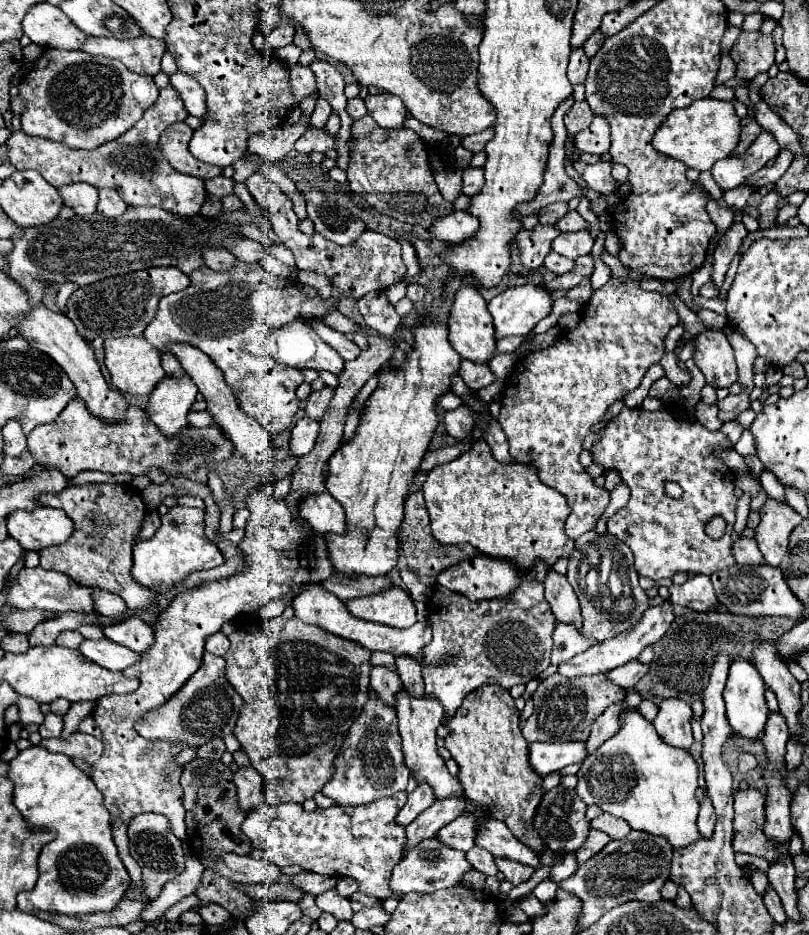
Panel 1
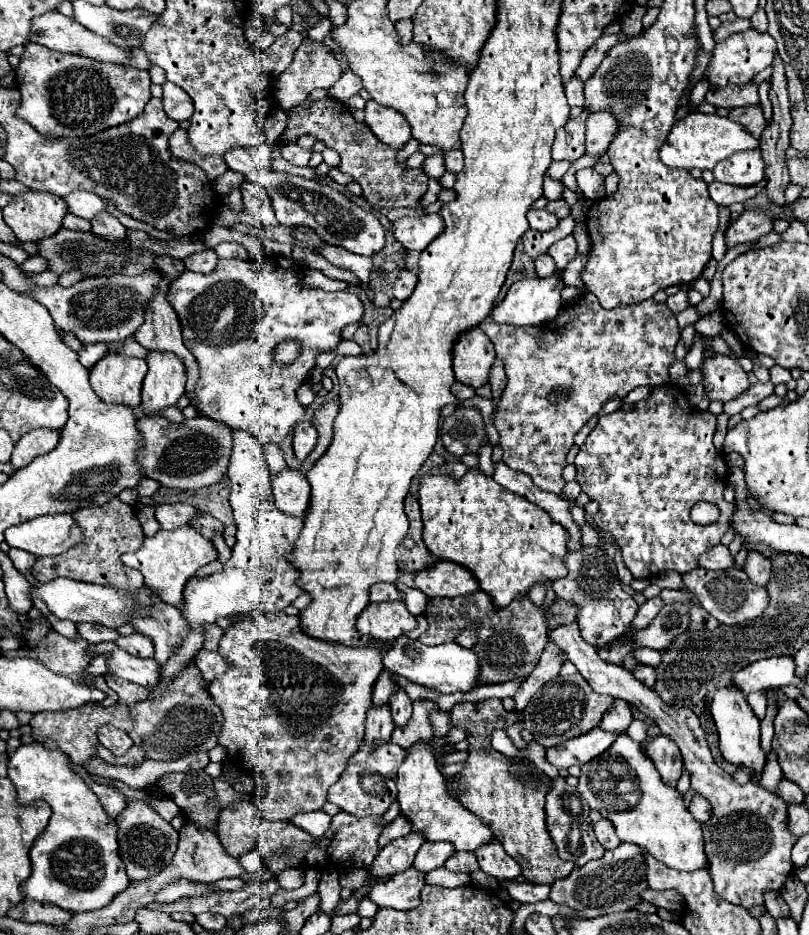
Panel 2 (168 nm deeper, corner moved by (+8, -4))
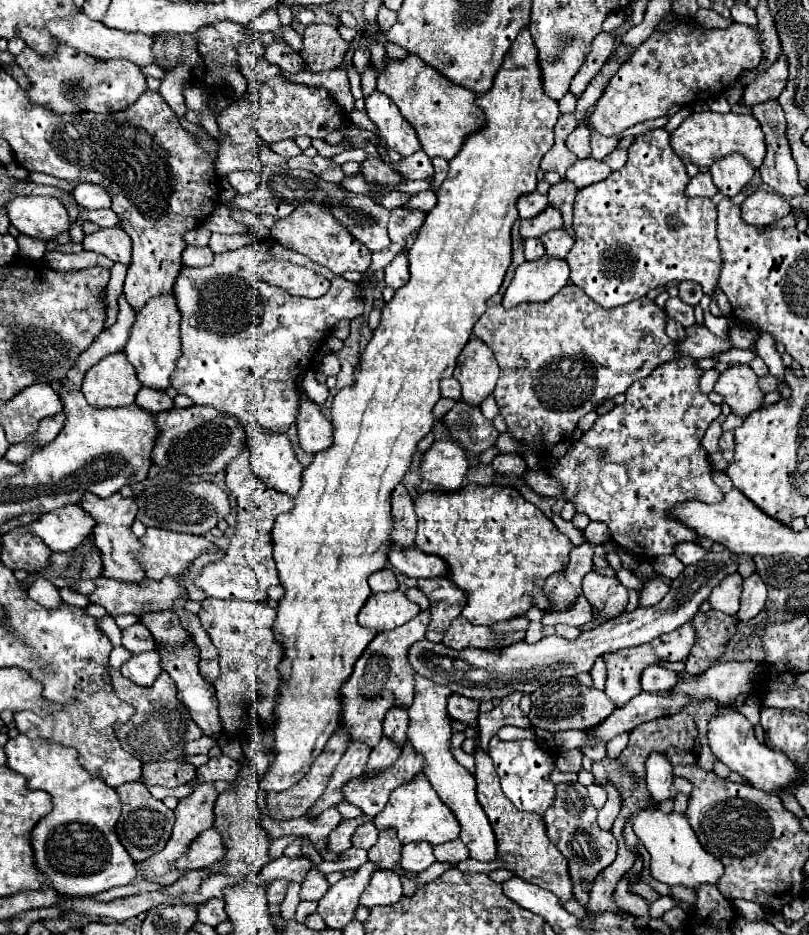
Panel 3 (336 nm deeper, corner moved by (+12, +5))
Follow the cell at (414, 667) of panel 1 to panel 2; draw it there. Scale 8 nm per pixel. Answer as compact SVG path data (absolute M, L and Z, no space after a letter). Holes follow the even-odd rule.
M398 689L392 697L390 697L390 711L392 711L392 719L396 727L402 727L408 723L408 719L412 717L412 701L406 695L404 689Z

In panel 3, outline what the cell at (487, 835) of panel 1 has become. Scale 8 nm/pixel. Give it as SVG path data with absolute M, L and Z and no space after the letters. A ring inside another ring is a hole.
M422 774L414 776L412 780L404 782L402 786L398 786L392 794L390 800L386 804L386 808L374 818L374 826L378 830L384 828L396 828L398 830L398 838L402 844L408 842L420 842L420 840L428 840L430 844L444 844L450 840L456 840L460 836L460 822L456 820L456 816L452 814L452 810L438 798L438 794L434 792L432 784L428 782L428 778Z

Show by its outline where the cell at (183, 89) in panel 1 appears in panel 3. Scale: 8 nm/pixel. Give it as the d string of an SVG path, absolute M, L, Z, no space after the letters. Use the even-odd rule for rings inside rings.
M178 66L176 70L166 72L166 76L160 80L160 96L164 98L164 102L178 114L184 116L186 114L186 104L184 104L184 84L188 82L190 74L188 68Z

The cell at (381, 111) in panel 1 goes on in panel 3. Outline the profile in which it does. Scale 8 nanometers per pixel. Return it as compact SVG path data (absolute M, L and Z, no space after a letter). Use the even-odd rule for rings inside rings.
M374 90L366 98L366 112L368 118L376 124L378 136L386 142L388 148L396 150L402 156L410 156L412 152L420 150L420 142L416 138L414 128L404 120L396 104L378 90Z

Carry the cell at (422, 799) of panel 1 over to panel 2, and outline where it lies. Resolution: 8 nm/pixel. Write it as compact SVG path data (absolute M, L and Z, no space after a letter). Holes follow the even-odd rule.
M398 815L390 825L386 825L386 827L382 829L380 839L378 839L380 849L382 849L382 847L386 847L390 841L394 841L394 839L400 839L400 837L408 835L408 833L410 833L410 829L412 829L410 821L408 821L408 819L404 819L402 815Z

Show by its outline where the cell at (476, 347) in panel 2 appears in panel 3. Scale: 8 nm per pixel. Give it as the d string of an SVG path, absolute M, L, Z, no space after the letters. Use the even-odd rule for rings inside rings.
M470 338L458 356L454 378L462 386L462 400L478 406L486 396L490 396L498 380L498 364L494 360L494 352L478 338Z

